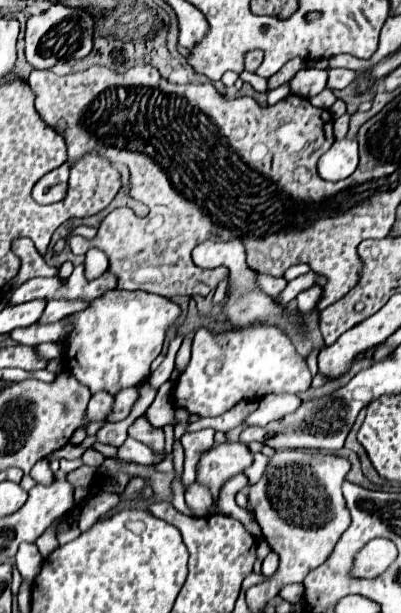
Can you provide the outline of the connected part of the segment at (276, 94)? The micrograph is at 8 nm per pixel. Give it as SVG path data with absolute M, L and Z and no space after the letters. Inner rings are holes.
M287 83L281 85L279 89L271 89L271 91L267 93L267 105L275 105L277 101L285 99L287 95L289 95L289 85L287 85Z

